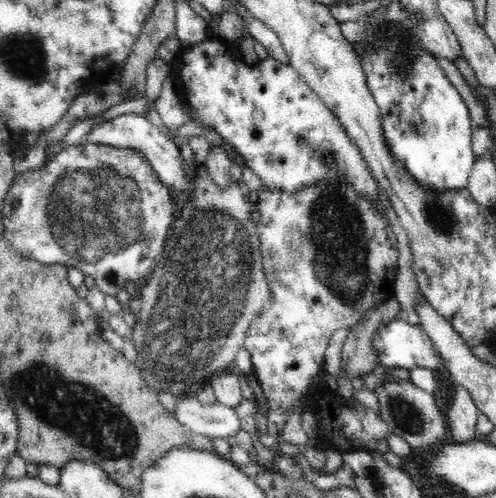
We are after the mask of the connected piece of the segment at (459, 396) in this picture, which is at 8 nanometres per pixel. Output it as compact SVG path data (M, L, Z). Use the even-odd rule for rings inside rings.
M449 376L449 381L453 384L451 388L452 402L448 408L447 417L449 423L449 430L451 431L450 440L456 443L466 443L469 441L475 441L477 439L477 423L478 415L480 414L472 395L461 386L458 386L451 380Z

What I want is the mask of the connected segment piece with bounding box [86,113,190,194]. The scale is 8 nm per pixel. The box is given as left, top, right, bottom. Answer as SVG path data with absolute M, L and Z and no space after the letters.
M134 113L120 114L106 121L102 126L92 127L86 140L89 143L110 145L119 149L134 149L134 151L142 153L144 160L150 163L150 166L156 171L156 175L173 192L190 194L190 180L180 165L180 148L162 130L152 125L146 117Z

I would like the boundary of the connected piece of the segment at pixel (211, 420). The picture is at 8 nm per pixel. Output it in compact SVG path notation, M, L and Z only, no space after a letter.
M197 394L176 397L173 415L178 423L190 428L196 435L206 436L211 440L236 437L242 430L234 409L218 400L205 405Z

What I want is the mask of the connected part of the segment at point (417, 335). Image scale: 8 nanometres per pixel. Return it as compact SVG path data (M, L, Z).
M394 318L384 326L380 326L371 336L370 344L378 362L386 369L410 370L424 367L436 371L436 368L440 368L441 356L434 348L430 337L424 334L424 329L420 325L408 323L404 319Z

